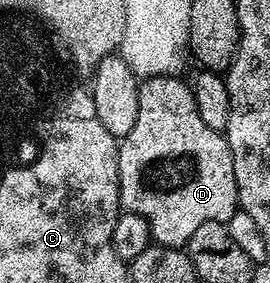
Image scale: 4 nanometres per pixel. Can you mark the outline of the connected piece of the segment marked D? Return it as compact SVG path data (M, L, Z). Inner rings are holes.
M173 75L149 77L140 81L138 119L134 119L134 127L118 145L121 206L127 212L142 215L148 224L151 240L158 245L168 245L171 249L187 246L190 235L194 235L202 223L227 223L238 212L234 159L227 136L202 123L202 115L198 115L198 103L194 103L191 84L180 79Z

